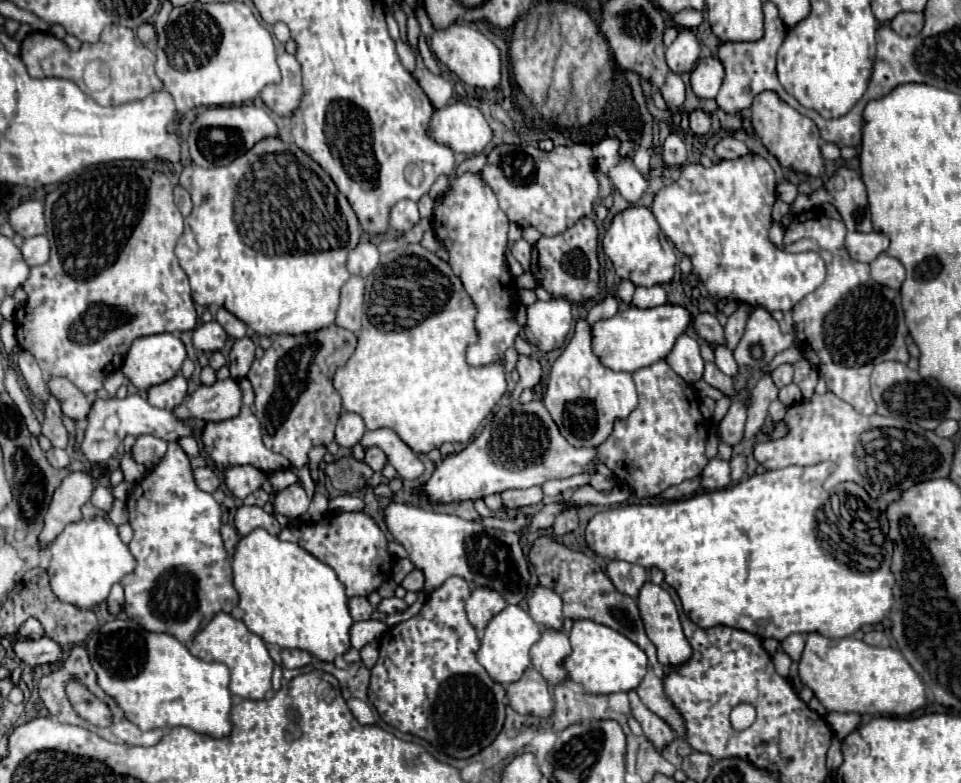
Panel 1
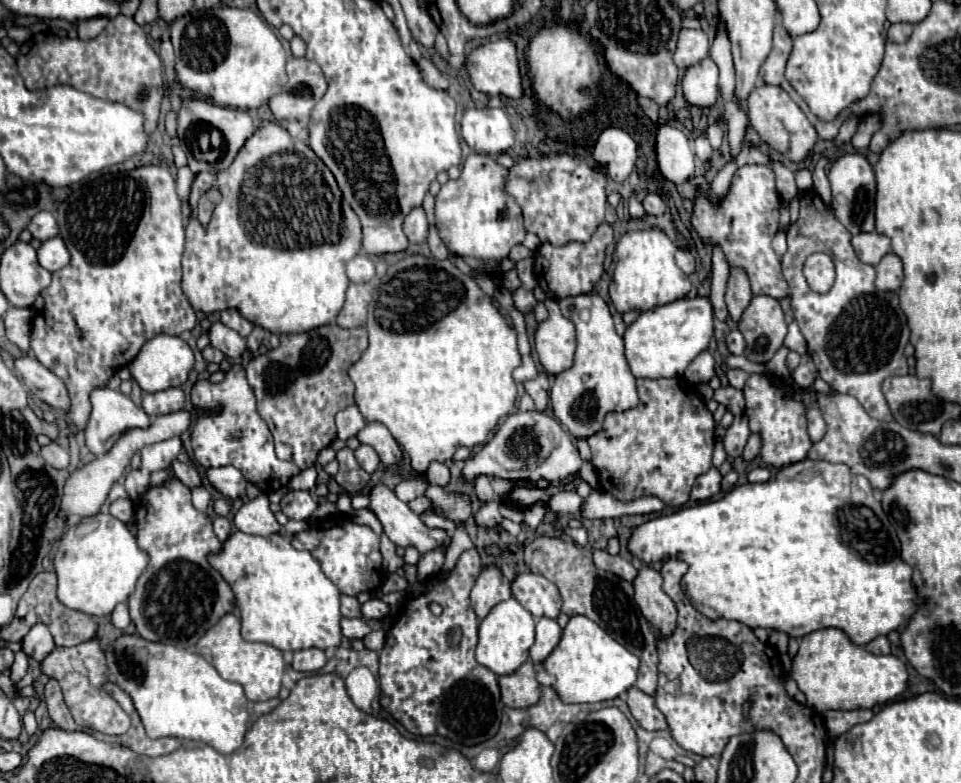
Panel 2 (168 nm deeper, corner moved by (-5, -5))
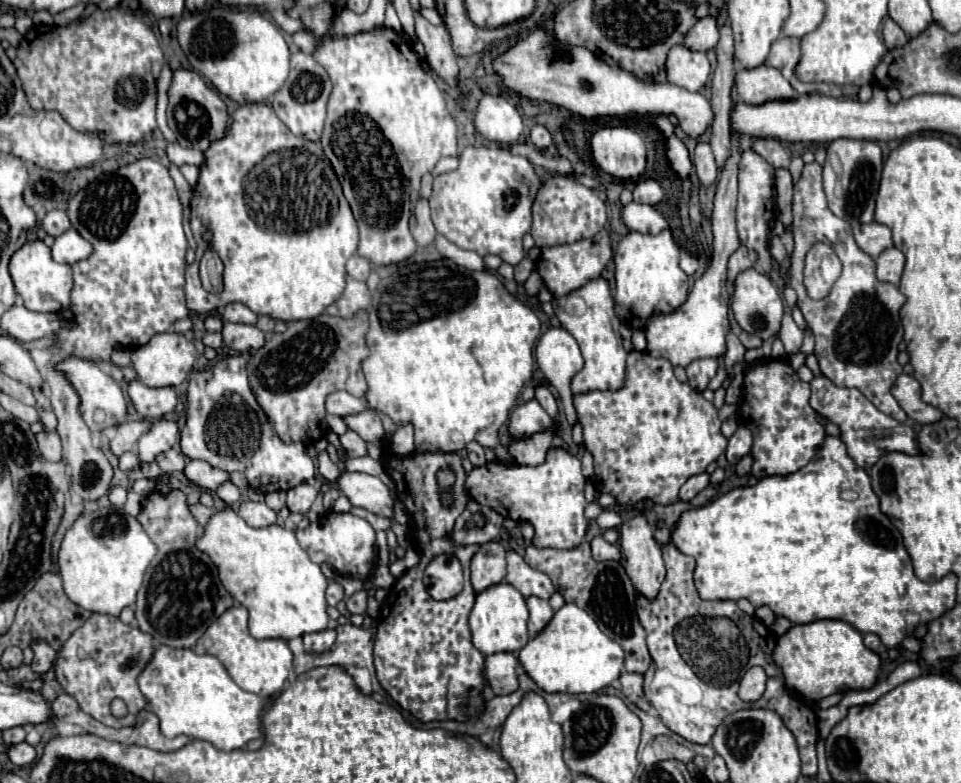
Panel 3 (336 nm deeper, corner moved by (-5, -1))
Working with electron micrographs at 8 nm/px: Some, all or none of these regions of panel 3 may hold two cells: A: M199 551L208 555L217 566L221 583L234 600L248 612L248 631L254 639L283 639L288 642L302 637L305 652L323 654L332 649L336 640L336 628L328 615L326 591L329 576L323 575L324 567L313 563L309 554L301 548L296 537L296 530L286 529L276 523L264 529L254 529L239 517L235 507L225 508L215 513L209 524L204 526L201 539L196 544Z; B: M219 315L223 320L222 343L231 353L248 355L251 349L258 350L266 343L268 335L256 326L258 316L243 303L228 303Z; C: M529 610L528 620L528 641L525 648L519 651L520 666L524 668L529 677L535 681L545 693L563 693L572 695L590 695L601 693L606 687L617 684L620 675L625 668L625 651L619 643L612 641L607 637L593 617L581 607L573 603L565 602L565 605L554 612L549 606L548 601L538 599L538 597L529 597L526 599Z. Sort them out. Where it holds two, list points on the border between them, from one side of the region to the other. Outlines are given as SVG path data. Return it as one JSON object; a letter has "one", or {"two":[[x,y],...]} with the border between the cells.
{"A":{"two":[[331,626],[318,632],[310,632],[302,637]]},"B":{"two":[[223,322],[230,321],[255,325]]},"C":{"two":[[555,612],[552,619],[530,639]]}}

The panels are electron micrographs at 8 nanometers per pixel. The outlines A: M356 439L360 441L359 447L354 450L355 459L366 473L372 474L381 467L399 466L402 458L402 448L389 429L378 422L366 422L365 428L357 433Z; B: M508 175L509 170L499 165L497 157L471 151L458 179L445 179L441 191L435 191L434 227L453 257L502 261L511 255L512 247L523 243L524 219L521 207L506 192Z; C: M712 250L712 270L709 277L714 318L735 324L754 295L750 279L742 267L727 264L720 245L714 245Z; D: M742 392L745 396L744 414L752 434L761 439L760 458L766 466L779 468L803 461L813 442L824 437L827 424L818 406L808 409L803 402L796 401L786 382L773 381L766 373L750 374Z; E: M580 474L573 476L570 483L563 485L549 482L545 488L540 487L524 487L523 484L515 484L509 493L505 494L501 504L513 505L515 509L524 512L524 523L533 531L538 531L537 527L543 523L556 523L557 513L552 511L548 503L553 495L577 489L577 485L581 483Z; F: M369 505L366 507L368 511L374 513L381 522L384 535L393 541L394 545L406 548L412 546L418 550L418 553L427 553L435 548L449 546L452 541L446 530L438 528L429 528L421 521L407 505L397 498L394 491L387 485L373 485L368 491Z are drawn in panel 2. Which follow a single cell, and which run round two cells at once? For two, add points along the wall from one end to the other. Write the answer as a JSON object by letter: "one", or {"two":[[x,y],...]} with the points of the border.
{"A":{"two":[[360,444],[368,444],[371,447],[378,456],[381,466]]},"B":"one","C":{"two":[[730,266],[723,295],[729,320]]},"D":{"two":[[807,408],[805,410],[807,434],[812,442]]},"E":{"two":[[523,511],[536,502],[540,502],[545,511],[541,518],[542,520]]},"F":"one"}

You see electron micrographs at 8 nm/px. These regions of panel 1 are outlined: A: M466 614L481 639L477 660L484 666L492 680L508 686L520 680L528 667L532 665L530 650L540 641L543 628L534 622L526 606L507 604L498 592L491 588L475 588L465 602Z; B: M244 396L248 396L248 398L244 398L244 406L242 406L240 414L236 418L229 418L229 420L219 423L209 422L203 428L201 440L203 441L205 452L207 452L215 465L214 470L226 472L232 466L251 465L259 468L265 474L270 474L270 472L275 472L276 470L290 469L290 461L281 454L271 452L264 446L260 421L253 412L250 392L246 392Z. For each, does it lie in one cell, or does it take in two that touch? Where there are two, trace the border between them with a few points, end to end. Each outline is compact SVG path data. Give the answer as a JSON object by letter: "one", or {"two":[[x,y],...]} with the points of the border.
{"A":{"two":[[508,605],[487,623],[481,636]]},"B":"one"}

